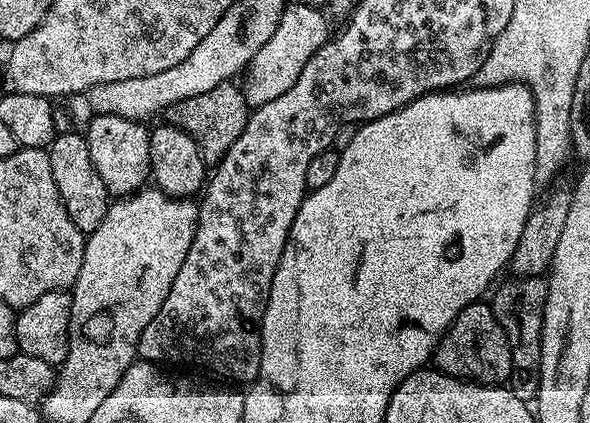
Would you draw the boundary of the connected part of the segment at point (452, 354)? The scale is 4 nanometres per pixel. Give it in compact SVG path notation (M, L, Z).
M483 300L468 305L442 335L434 354L435 368L440 372L471 381L477 385L503 386L512 375L512 356L506 331L498 323L491 304Z

